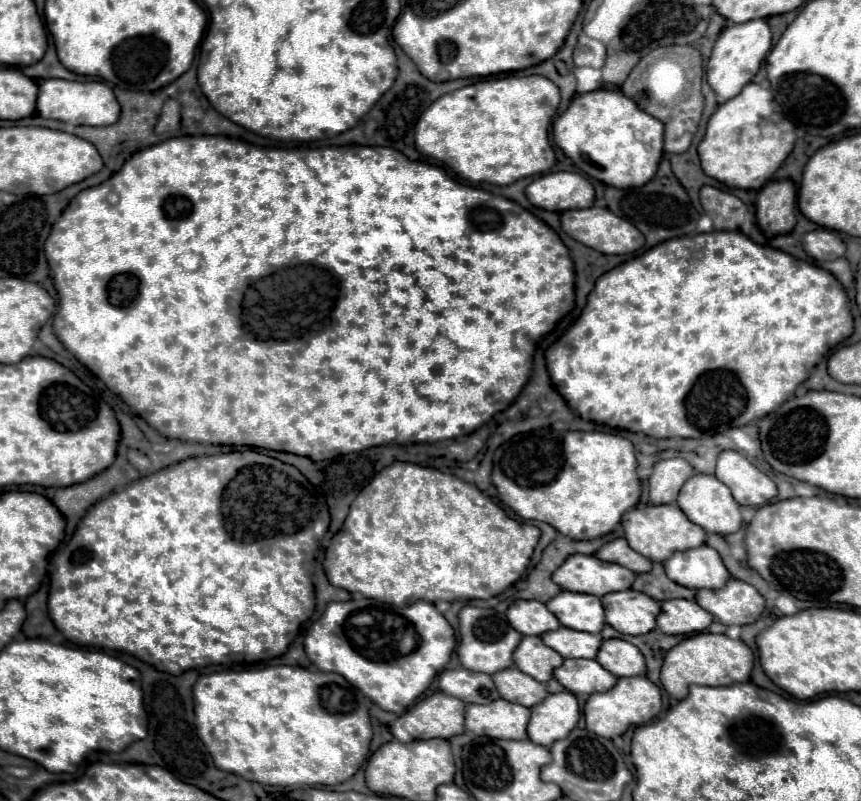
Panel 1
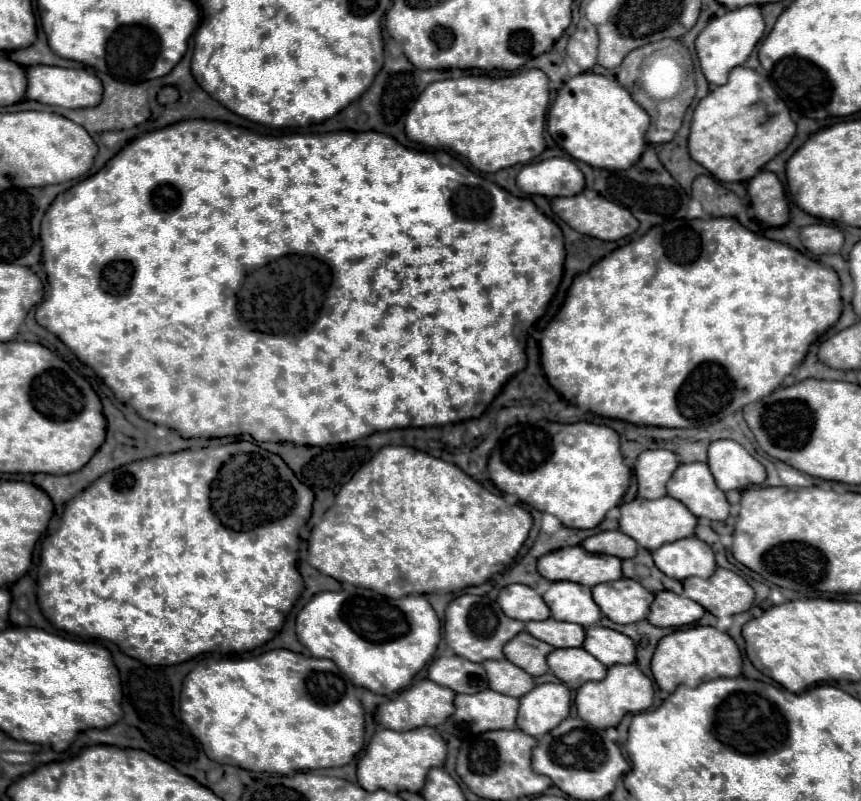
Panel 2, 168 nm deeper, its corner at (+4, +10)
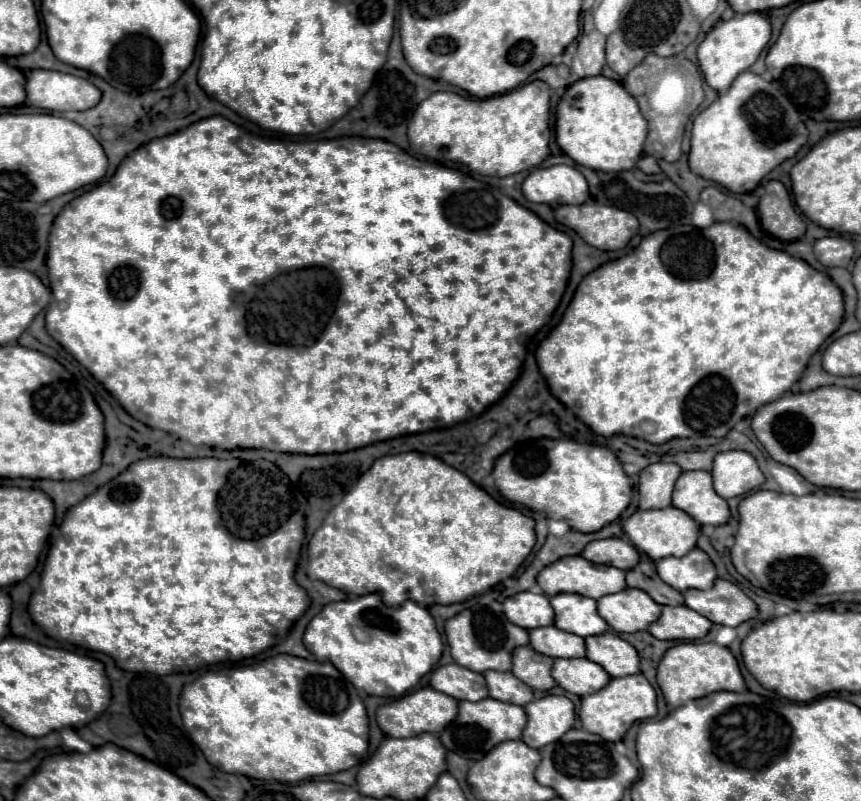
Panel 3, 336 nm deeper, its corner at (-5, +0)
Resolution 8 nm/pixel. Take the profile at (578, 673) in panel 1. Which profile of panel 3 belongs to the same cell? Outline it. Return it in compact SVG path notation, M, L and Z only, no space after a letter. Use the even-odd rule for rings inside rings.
M556 658L552 678L566 690L578 696L594 694L610 682L608 672L588 658Z

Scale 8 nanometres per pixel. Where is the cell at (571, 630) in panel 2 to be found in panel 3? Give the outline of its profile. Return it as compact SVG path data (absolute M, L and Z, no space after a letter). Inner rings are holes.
M556 626L530 630L530 646L552 658L582 658L586 654L586 642L580 636L558 630Z

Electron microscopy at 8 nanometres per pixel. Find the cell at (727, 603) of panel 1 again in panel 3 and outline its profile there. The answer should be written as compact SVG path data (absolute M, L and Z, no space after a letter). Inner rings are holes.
M718 578L710 590L686 590L686 606L714 624L738 626L758 616L758 606L736 584Z

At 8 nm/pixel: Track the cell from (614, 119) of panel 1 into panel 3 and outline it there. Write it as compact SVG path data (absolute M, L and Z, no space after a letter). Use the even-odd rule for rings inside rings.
M592 76L574 82L562 96L556 108L556 142L558 146L580 166L622 172L630 170L642 156L644 140L648 134L648 122L640 114L640 108L620 82L606 76Z

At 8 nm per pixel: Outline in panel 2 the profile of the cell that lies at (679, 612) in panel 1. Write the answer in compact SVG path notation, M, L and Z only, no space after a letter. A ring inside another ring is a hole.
M659 592L655 594L655 600L649 608L647 620L653 626L661 626L661 628L679 628L679 626L687 626L697 622L701 616L705 614L705 610L701 608L701 604L679 596L675 592Z

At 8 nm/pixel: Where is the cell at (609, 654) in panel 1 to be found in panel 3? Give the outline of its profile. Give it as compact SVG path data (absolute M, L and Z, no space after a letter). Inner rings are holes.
M600 634L586 638L586 658L600 664L612 678L638 674L640 658L634 646L616 634Z

